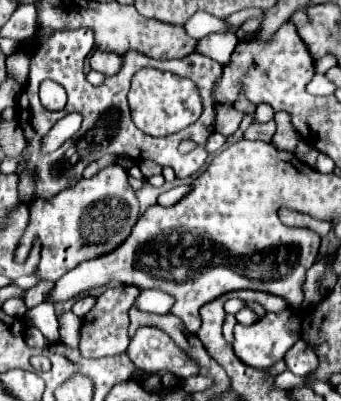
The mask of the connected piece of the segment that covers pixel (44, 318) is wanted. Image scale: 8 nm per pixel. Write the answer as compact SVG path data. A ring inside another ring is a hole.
M42 302L34 308L26 310L26 318L46 336L48 342L58 342L58 322L56 322L56 310L54 304L50 302Z

